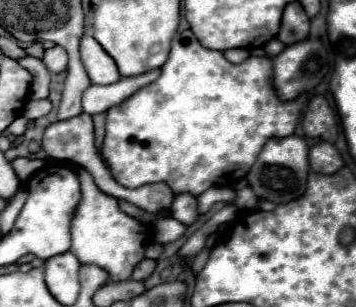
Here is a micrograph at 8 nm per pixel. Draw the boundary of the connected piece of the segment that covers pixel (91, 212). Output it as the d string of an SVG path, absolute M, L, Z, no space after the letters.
M75 170L83 186L83 198L71 222L71 252L81 264L97 264L105 268L113 280L127 280L135 264L145 258L145 244L149 232L141 222L123 214L117 208L117 198L107 198L107 194L103 194L95 186L95 182L91 182L91 174L87 174L87 170Z

